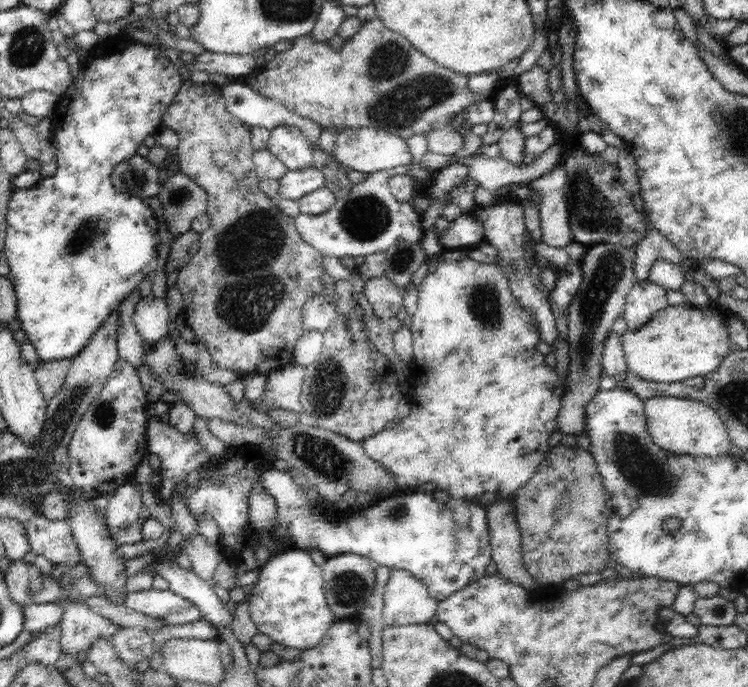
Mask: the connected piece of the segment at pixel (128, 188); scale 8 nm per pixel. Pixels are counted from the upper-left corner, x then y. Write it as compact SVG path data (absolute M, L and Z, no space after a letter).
M134 154L132 158L124 158L110 174L110 181L116 190L128 192L136 197L146 198L158 195L161 189L160 182L158 181L158 168L156 168L146 157Z

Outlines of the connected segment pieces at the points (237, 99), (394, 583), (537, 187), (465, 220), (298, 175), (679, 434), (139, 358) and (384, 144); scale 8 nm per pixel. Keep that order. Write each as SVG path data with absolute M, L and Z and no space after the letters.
M244 82L225 84L222 90L226 110L244 124L267 128L269 131L280 125L292 125L304 133L312 150L316 143L320 147L319 138L324 128L309 118L302 118L274 99L262 96Z
M391 569L390 578L385 586L383 603L383 623L387 627L428 623L434 616L439 601L432 598L424 583L414 578L408 570Z
M558 163L550 172L528 183L539 196L543 242L553 248L565 248L574 242L570 228L571 210L568 209L564 191L566 182L566 167L564 163Z
M470 211L462 213L447 230L439 236L439 243L445 250L471 249L484 241L484 227Z
M313 164L304 170L287 170L279 178L278 198L299 200L305 194L322 187L324 175Z
M654 398L643 401L647 431L654 444L671 456L707 456L730 454L731 439L720 415L703 402L687 398Z
M133 291L119 305L120 311L117 314L119 320L119 329L116 333L118 357L120 357L120 361L126 361L134 367L144 365L144 356L146 356L142 337L136 331L136 327L134 327L134 323L131 320L140 300L142 300L140 292Z
M350 128L339 132L336 142L336 148L333 150L333 156L338 162L338 166L345 170L356 170L356 172L370 173L380 172L382 170L392 170L402 165L408 166L408 173L423 184L433 182L435 173L424 170L418 164L411 164L411 154L408 143L399 136L384 132L384 130L376 130L376 128Z

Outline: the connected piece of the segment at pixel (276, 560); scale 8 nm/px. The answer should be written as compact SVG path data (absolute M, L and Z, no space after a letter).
M285 547L272 555L258 571L258 581L248 595L250 618L254 621L258 632L267 634L274 643L288 648L301 651L314 648L335 620L324 596L323 568L312 561L308 550Z

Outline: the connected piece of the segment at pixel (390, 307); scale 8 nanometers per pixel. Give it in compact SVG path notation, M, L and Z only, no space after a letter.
M382 274L365 282L365 295L378 318L387 320L396 316L404 307L399 287Z

